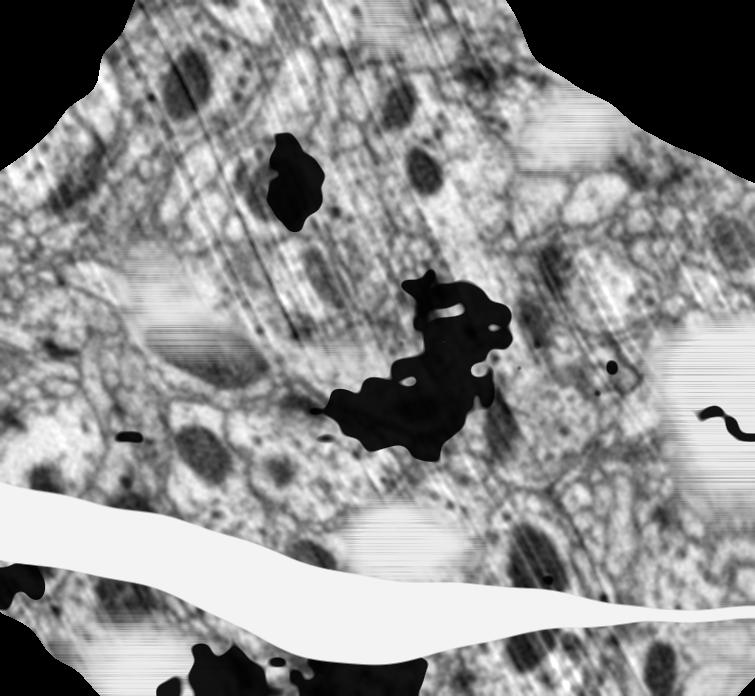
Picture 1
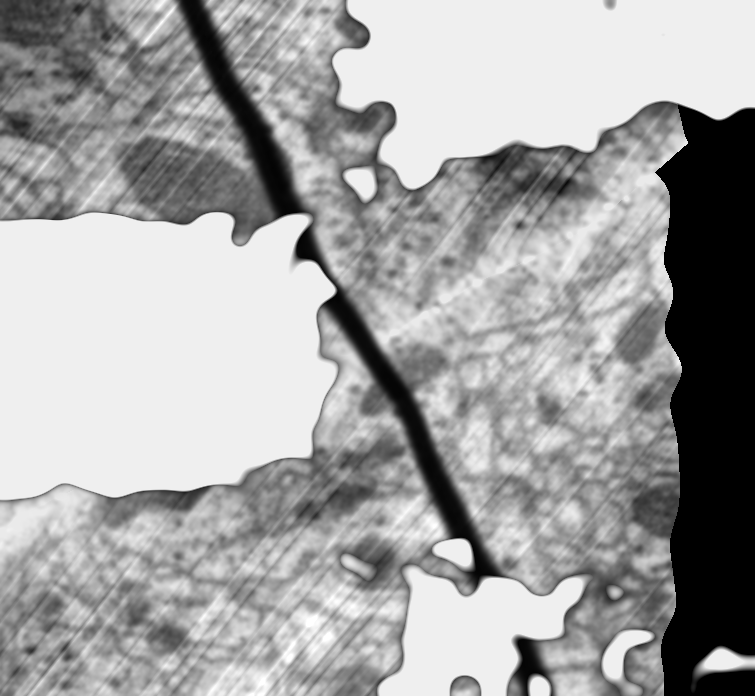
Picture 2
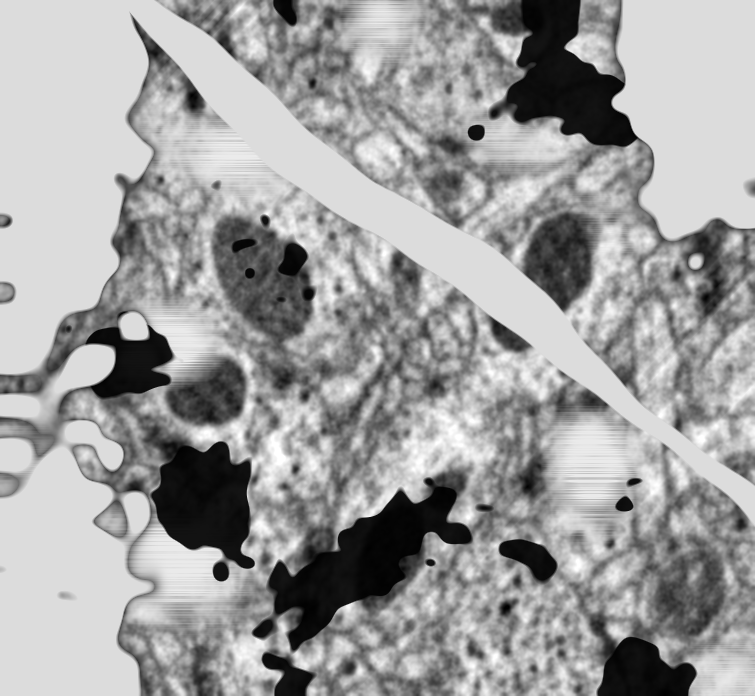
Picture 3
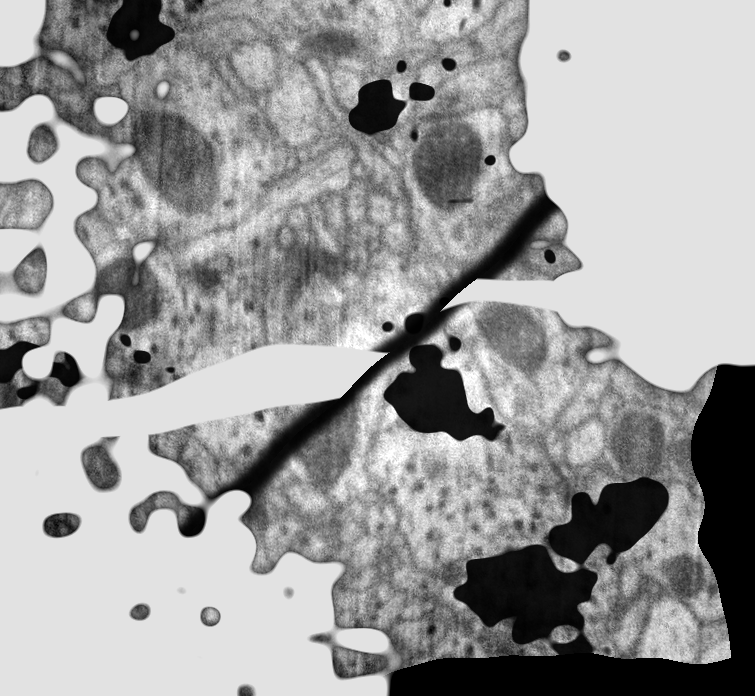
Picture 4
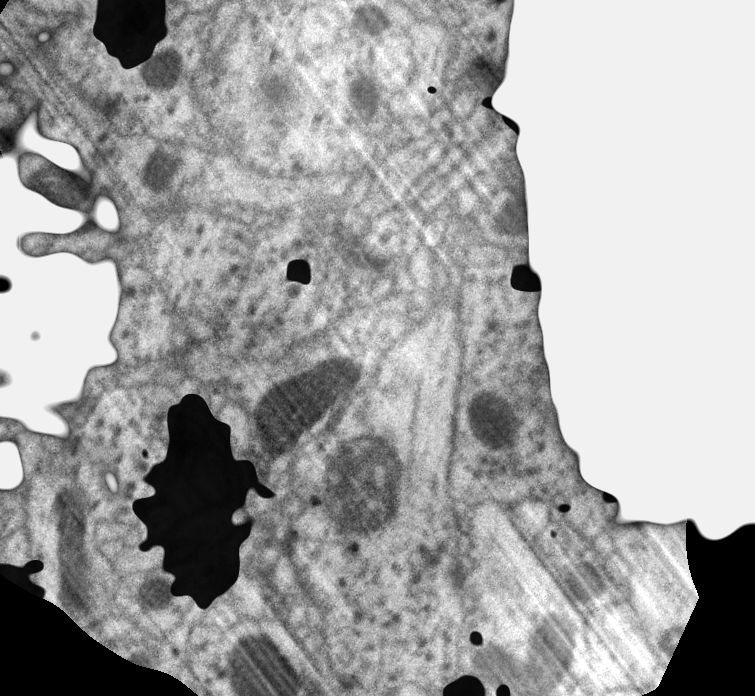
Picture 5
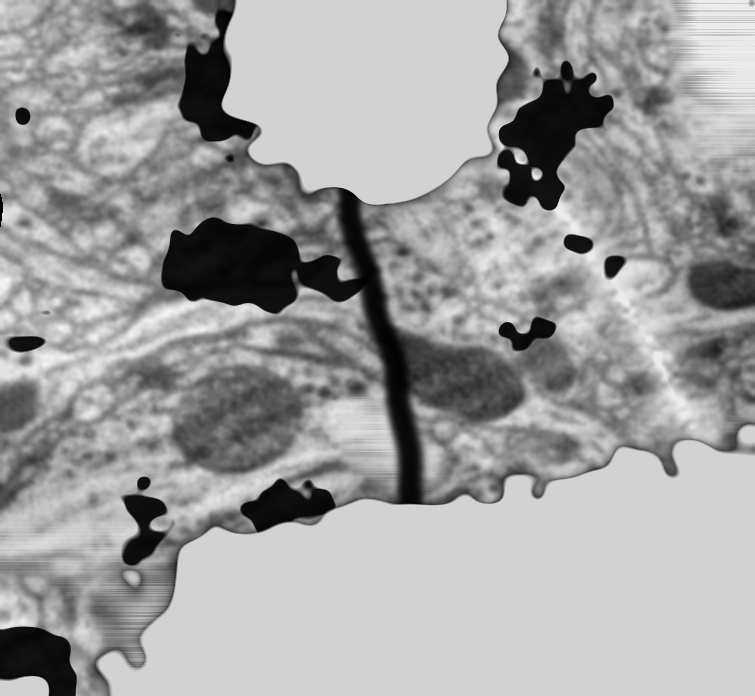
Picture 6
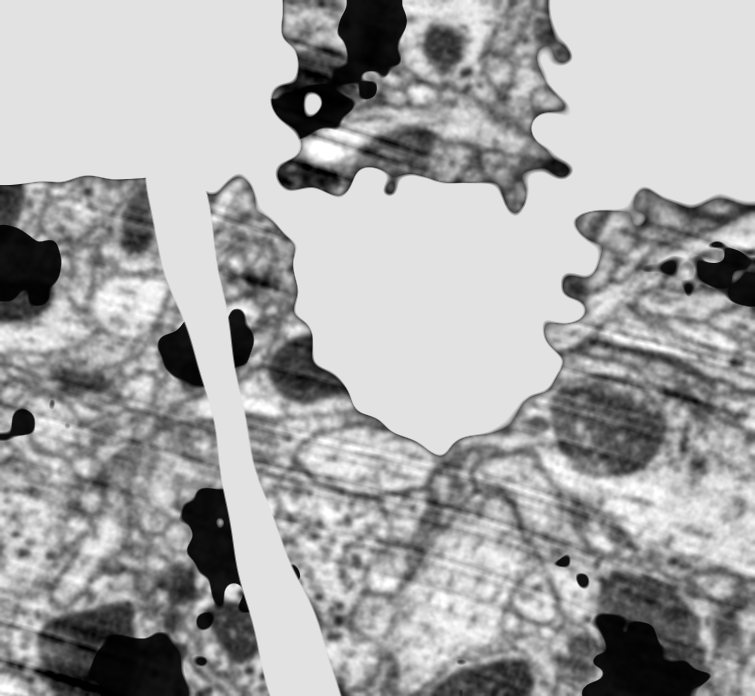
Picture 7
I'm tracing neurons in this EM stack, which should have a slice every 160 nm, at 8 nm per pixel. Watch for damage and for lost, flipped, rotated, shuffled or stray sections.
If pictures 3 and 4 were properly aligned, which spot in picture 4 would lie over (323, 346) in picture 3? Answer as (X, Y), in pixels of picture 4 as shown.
(246, 225)

